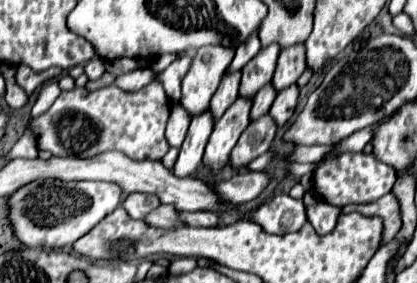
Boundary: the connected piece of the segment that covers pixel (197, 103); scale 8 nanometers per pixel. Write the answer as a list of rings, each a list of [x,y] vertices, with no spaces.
[[[205,46],[199,48],[187,76],[183,78],[181,104],[191,116],[197,116],[209,108],[209,100],[215,94],[221,76],[229,68],[235,56],[233,48]]]

